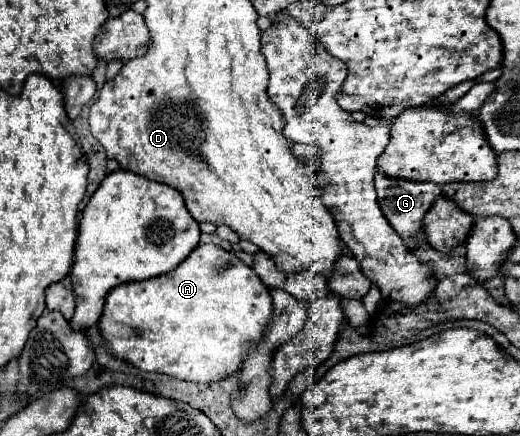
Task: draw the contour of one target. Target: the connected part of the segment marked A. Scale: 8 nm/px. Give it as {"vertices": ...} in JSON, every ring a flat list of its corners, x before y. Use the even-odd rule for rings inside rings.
{"vertices":[[199,244,175,270,171,270,167,274,161,274,161,276,155,276,155,278,149,278,149,280,143,280,143,282,121,284,121,286,109,290,109,294,105,296,105,306,103,306,103,312,101,312,101,318,99,318,97,326,99,326,99,332,101,332,103,340,107,342,107,348,111,350,111,354,115,358,119,358,119,360,125,360,125,362,133,364,139,370,159,372,159,374,167,374,167,376,175,376,179,380,191,380,191,382,217,382,217,380,223,380,223,378,227,378,227,376,231,376,231,374,235,374,239,370,245,354,251,348,255,348,257,342,261,340,261,334,267,328,271,312,273,312,271,294,259,282,259,276,253,272,253,268,245,266,235,254,223,250,223,248,219,248,215,244]]}

